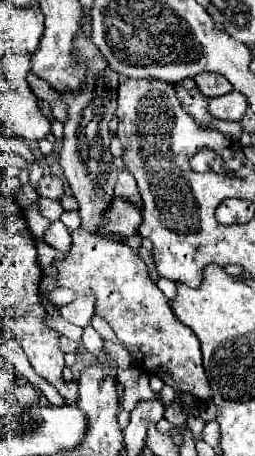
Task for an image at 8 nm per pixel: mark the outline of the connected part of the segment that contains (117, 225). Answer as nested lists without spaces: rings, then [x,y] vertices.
[[[114,198],[110,210],[106,212],[106,220],[102,222],[100,230],[128,238],[128,236],[138,232],[140,224],[142,224],[142,212],[138,210],[138,206],[124,202],[120,198]]]

